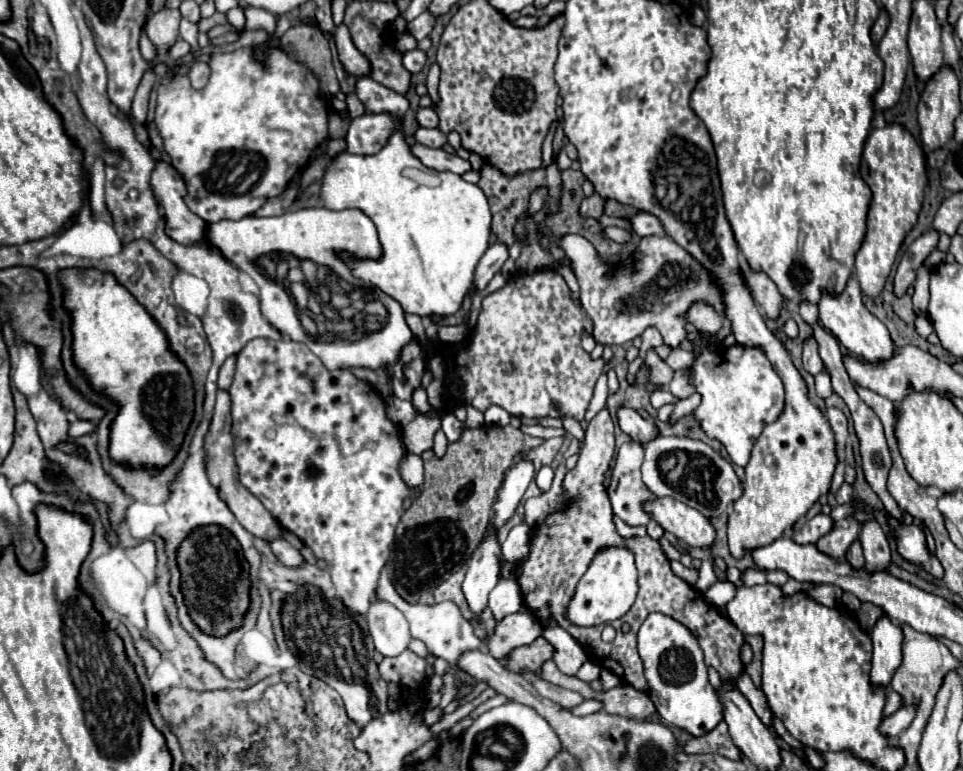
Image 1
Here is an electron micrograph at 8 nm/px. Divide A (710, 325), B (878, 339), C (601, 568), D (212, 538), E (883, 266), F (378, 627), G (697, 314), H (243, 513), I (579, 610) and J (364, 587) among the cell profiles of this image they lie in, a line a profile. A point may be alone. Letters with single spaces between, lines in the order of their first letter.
A G
B
C I
D
E
F
H
J

